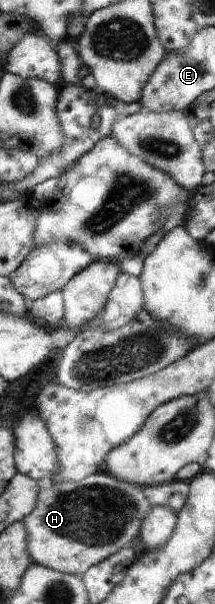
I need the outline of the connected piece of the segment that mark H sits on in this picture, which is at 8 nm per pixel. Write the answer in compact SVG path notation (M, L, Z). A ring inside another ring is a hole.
M104 470L80 481L53 480L51 487L41 489L37 495L35 509L21 519L28 531L28 553L34 564L43 565L59 573L67 573L82 577L93 565L108 560L113 553L122 548L133 546L133 541L141 537L144 529L144 518L152 512L152 508L168 506L178 513L188 502L191 486L185 481L173 479L165 484L141 487L128 482L119 481Z

